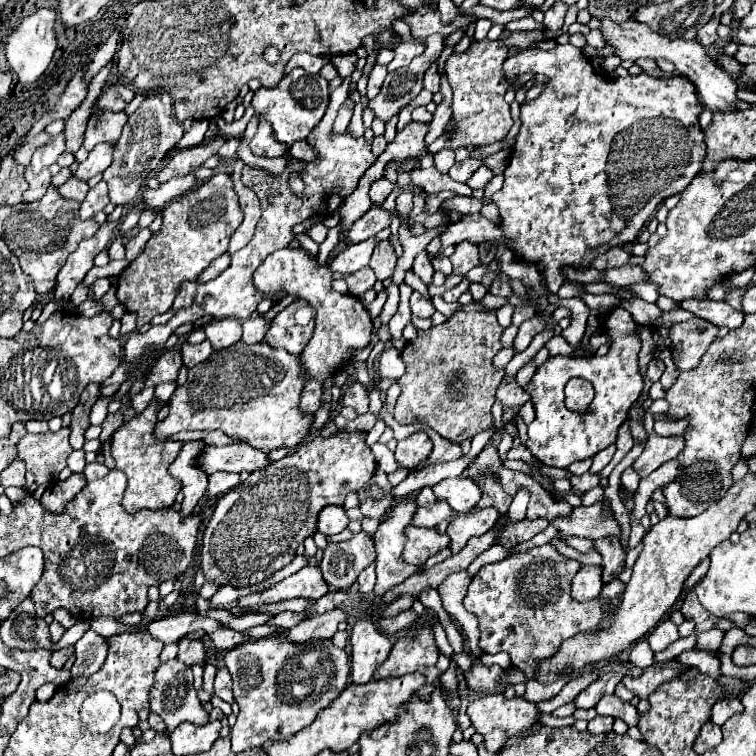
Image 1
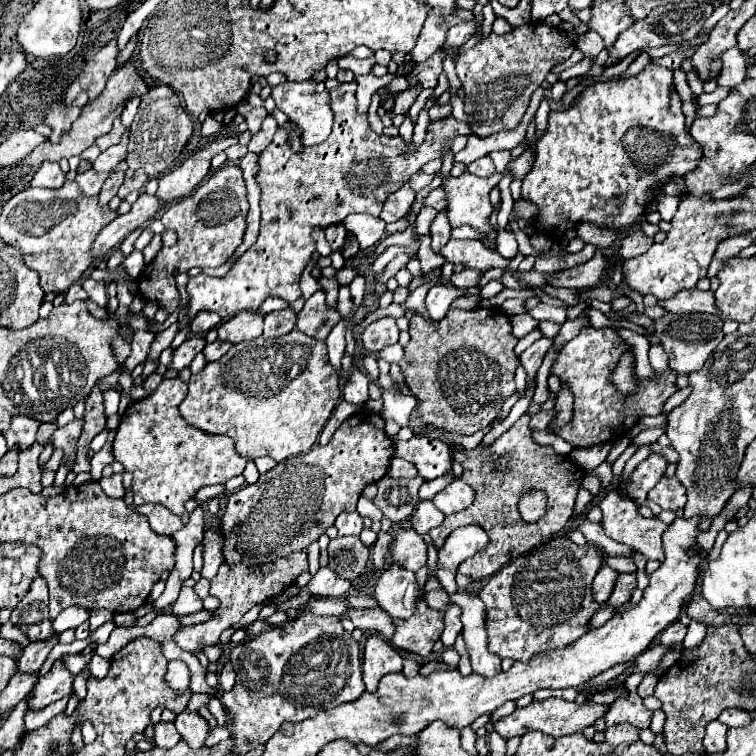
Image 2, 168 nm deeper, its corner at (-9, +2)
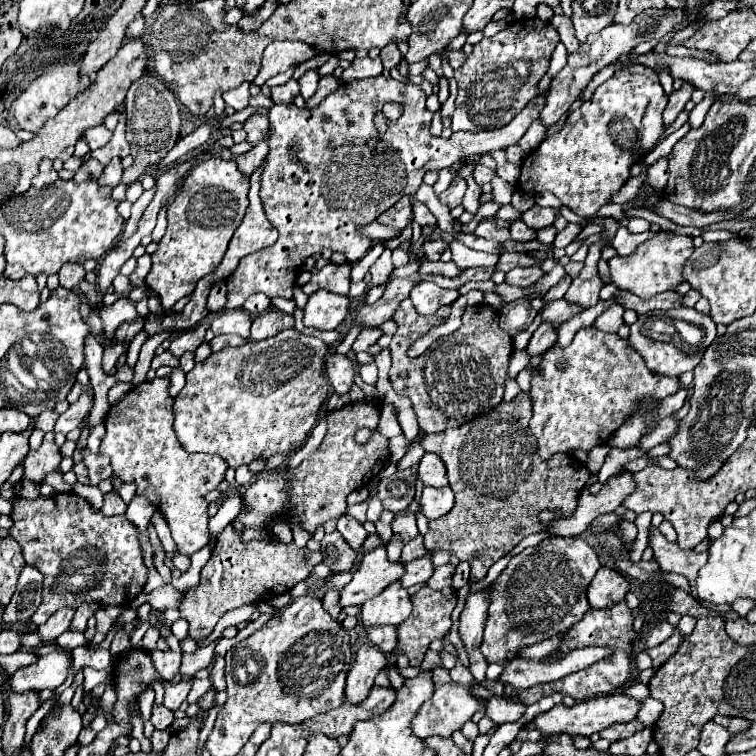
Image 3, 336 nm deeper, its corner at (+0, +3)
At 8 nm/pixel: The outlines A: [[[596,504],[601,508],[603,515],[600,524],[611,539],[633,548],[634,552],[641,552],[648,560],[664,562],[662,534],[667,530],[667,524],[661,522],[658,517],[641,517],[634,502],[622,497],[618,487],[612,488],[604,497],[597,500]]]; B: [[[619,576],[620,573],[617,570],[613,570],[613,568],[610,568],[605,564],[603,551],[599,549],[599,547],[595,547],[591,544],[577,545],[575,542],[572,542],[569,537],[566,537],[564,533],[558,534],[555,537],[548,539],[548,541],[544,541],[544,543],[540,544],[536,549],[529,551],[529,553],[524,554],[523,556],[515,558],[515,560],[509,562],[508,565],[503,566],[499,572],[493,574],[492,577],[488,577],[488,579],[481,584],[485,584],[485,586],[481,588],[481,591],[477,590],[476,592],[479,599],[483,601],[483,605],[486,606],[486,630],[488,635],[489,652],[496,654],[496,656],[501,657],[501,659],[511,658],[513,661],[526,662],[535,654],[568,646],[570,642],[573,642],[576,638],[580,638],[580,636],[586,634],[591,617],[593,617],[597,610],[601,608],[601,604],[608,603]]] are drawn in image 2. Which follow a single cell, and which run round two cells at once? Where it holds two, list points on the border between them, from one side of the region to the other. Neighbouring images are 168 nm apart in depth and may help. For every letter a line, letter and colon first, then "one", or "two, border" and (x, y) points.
A: one
B: two, border (604, 562), (592, 579), (591, 585), (592, 597), (601, 603)

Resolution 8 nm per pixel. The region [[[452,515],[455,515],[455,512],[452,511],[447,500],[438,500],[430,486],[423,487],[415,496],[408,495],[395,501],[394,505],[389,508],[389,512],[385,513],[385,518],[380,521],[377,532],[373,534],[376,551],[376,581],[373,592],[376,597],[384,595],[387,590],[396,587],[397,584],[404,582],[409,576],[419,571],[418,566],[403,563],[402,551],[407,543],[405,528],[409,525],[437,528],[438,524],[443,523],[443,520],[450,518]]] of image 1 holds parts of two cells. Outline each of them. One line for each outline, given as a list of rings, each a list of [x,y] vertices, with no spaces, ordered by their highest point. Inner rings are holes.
[[[425,486],[415,494],[417,511],[413,518],[413,525],[426,528],[437,528],[443,520],[455,515],[447,500],[438,500],[432,487]]]
[[[413,495],[405,496],[403,499],[395,501],[394,505],[389,508],[389,512],[385,513],[385,518],[380,521],[377,532],[373,534],[376,560],[375,575],[376,581],[373,589],[376,597],[380,597],[387,590],[396,587],[397,584],[407,580],[409,576],[419,571],[418,566],[403,563],[402,551],[407,543],[405,528],[413,525],[413,518],[417,511],[417,503]]]

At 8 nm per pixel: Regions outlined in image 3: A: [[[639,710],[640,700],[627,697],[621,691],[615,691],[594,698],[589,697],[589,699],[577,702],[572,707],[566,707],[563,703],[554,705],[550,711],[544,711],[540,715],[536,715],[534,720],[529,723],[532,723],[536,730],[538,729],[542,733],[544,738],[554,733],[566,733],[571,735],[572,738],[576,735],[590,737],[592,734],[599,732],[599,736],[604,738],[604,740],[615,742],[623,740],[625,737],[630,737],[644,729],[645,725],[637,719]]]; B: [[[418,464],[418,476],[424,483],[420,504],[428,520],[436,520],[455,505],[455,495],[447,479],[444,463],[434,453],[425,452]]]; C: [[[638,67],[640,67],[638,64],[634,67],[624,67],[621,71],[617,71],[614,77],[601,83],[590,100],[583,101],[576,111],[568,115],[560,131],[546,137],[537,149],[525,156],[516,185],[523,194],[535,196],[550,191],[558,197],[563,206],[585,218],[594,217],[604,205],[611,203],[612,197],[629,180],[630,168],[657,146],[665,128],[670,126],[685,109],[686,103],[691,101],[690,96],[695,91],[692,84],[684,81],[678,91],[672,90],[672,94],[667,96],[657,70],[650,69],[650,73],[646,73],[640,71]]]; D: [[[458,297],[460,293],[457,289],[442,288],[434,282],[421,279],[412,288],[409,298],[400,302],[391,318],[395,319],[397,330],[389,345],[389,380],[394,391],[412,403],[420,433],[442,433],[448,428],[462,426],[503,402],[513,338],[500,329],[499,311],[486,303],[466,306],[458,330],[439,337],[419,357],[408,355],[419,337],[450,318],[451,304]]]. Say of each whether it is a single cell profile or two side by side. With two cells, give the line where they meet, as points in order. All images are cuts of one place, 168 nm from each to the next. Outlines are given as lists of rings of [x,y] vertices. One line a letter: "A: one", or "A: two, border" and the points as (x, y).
A: two, border (636, 718), (610, 724), (599, 732)
B: two, border (448, 484), (443, 487), (425, 486)
C: two, border (669, 96), (662, 112), (662, 120), (665, 127)
D: two, border (409, 298), (413, 307), (421, 314), (426, 315), (432, 314), (440, 307), (450, 305)

